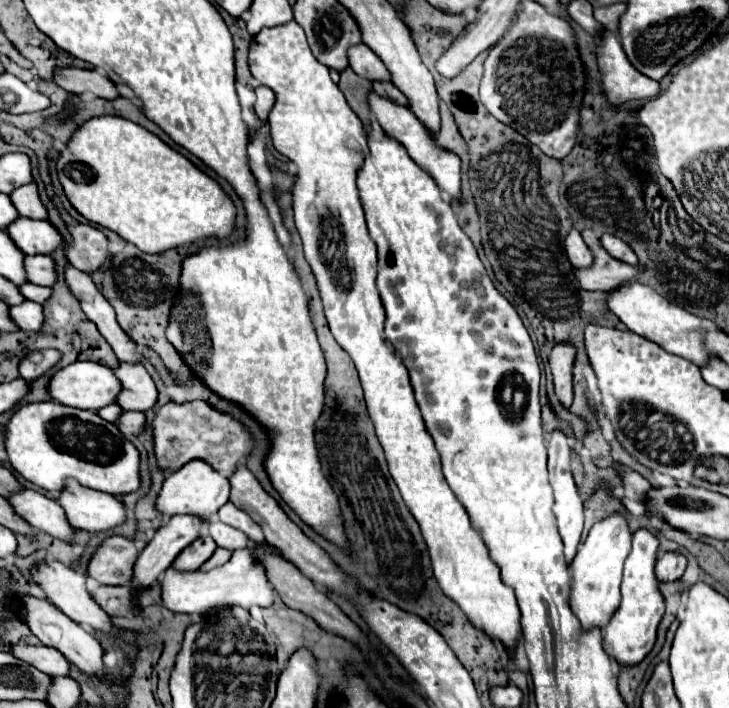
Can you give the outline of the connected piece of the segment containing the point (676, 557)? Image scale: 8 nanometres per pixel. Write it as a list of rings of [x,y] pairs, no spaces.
[[[666,551],[656,563],[656,577],[658,581],[674,581],[684,575],[686,557],[678,551]]]

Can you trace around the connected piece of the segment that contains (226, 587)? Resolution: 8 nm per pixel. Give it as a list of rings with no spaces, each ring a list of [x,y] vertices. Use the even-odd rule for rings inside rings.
[[[248,547],[234,551],[228,563],[224,563],[222,567],[216,567],[212,571],[180,573],[180,571],[168,567],[164,573],[164,579],[162,579],[164,607],[168,607],[170,611],[188,613],[188,615],[204,615],[210,609],[234,607],[234,605],[240,605],[242,609],[272,607],[274,595],[276,595],[276,589],[272,589],[272,585],[268,585],[268,577],[264,577],[264,567],[260,567],[258,561],[252,561],[252,553],[248,553]]]

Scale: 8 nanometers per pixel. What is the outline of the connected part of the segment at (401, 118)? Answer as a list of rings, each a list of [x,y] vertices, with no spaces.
[[[370,93],[368,103],[370,103],[370,109],[376,113],[376,119],[378,119],[380,127],[384,129],[384,133],[388,133],[390,137],[396,137],[406,147],[406,151],[414,159],[414,163],[418,167],[426,169],[432,175],[432,179],[436,181],[436,185],[440,187],[440,191],[450,201],[460,201],[462,199],[460,157],[456,153],[452,153],[450,149],[444,149],[442,145],[438,145],[438,141],[434,139],[434,133],[430,129],[426,129],[426,125],[422,125],[422,121],[418,121],[418,117],[414,117],[414,113],[408,107],[400,107],[394,101],[388,101],[388,99],[378,97],[374,93]]]

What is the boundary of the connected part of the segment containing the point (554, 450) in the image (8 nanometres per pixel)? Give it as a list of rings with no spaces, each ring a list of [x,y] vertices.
[[[554,429],[550,433],[550,439],[548,439],[548,473],[550,473],[550,485],[554,489],[554,499],[556,499],[554,515],[558,521],[558,533],[564,541],[564,555],[566,555],[568,563],[576,555],[576,549],[580,543],[580,533],[584,527],[584,507],[582,507],[580,489],[574,481],[574,473],[570,467],[570,457],[572,457],[572,447],[570,447],[568,435],[562,429]]]

